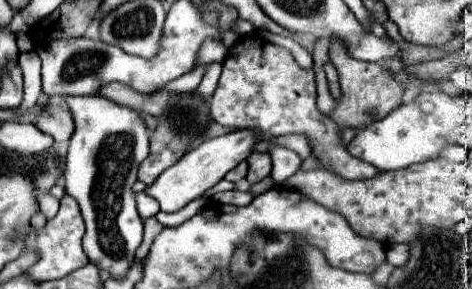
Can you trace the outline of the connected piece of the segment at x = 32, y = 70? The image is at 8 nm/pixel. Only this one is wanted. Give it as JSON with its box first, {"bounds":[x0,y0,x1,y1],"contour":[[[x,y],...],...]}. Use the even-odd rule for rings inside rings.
{"bounds":[19,53,41,111],"contour":[[[19,53],[19,65],[23,69],[25,79],[25,97],[19,109],[27,111],[37,103],[37,97],[41,95],[41,59],[27,57],[27,53]]]}

